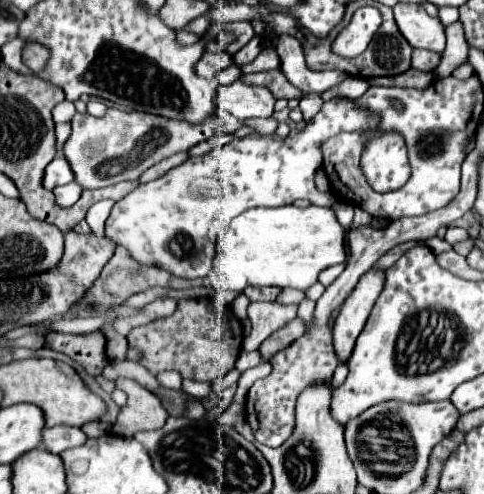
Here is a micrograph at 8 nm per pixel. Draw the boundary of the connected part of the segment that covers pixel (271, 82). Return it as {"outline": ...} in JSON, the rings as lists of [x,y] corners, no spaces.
{"outline":[[[258,72],[256,76],[242,76],[248,84],[256,84],[256,86],[266,86],[276,98],[286,98],[286,100],[294,100],[294,98],[302,98],[304,94],[294,88],[282,72]]]}

